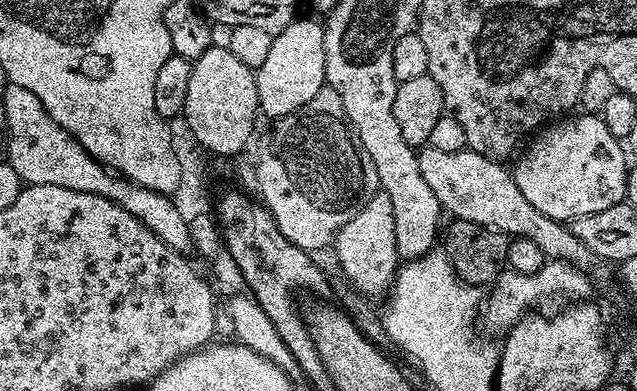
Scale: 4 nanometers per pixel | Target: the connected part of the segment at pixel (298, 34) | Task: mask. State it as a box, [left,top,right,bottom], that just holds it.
[255,19,326,119]

